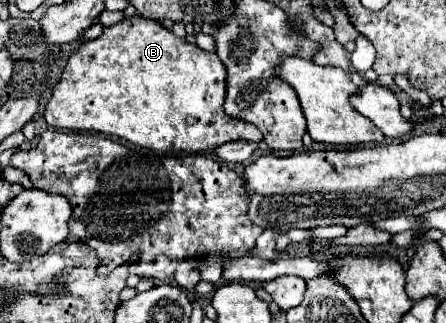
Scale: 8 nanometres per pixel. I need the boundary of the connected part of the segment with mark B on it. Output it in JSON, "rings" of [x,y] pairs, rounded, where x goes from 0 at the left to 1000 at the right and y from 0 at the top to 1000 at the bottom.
{"rings":[[[298,50],[258,80],[231,87],[222,118],[186,130],[159,167],[141,235],[123,260],[119,297],[105,316],[101,372],[119,396],[213,402],[357,471],[464,471],[536,427],[581,440],[590,421],[576,390],[504,353],[504,241],[509,217],[482,161],[460,161],[442,136],[397,118],[348,62]]]}

